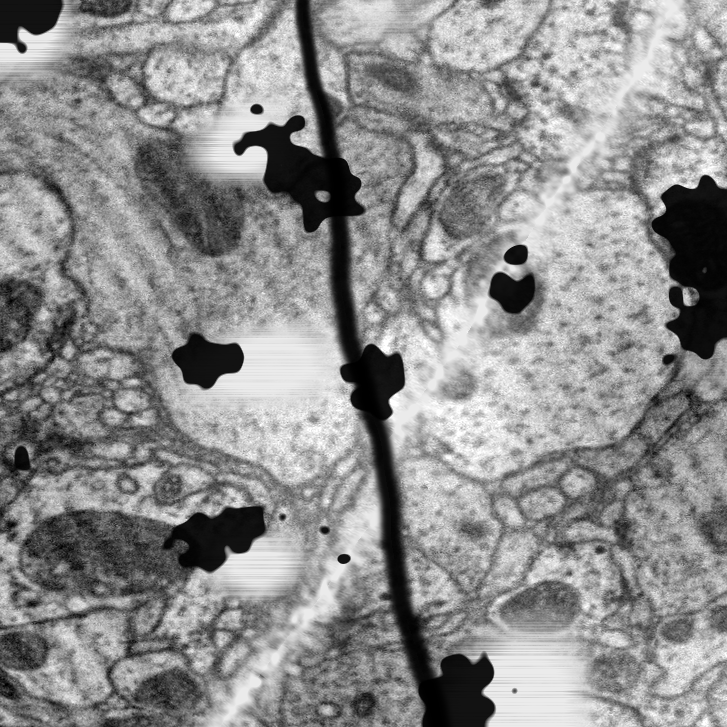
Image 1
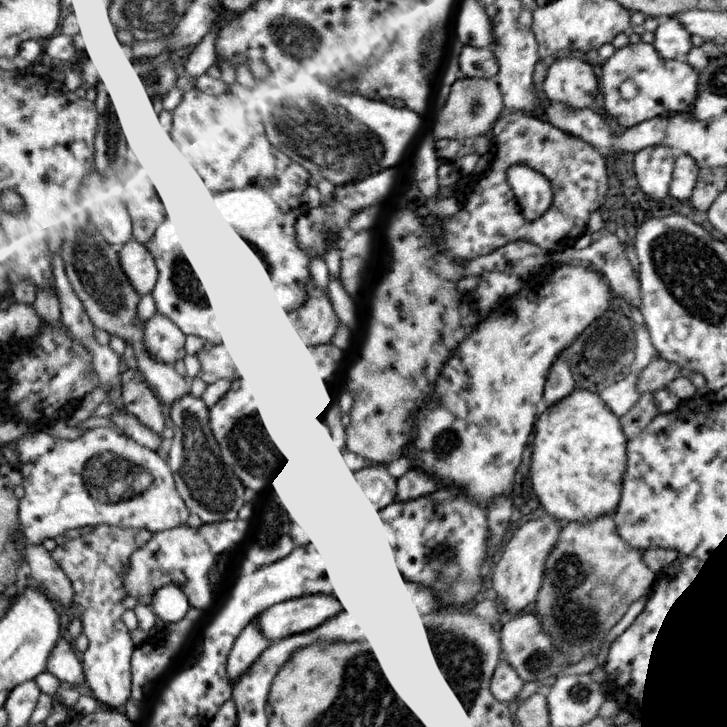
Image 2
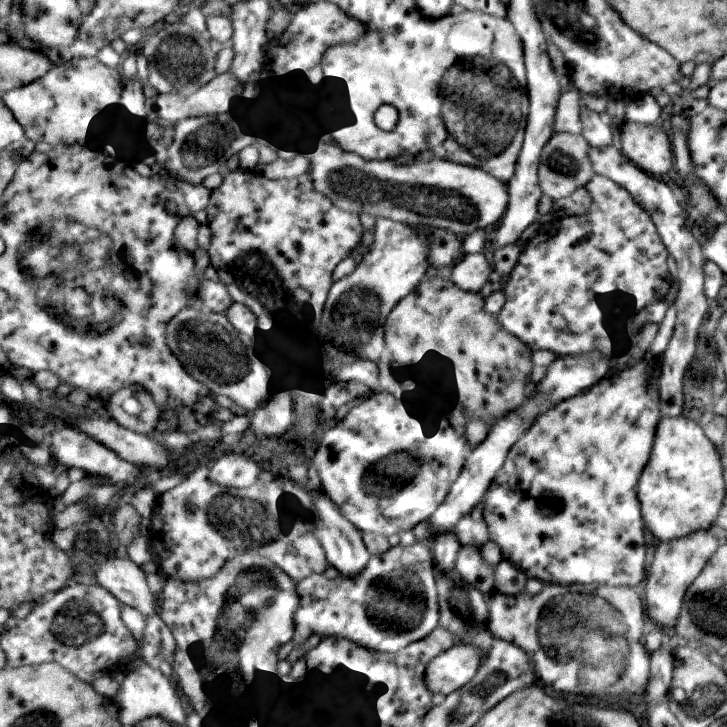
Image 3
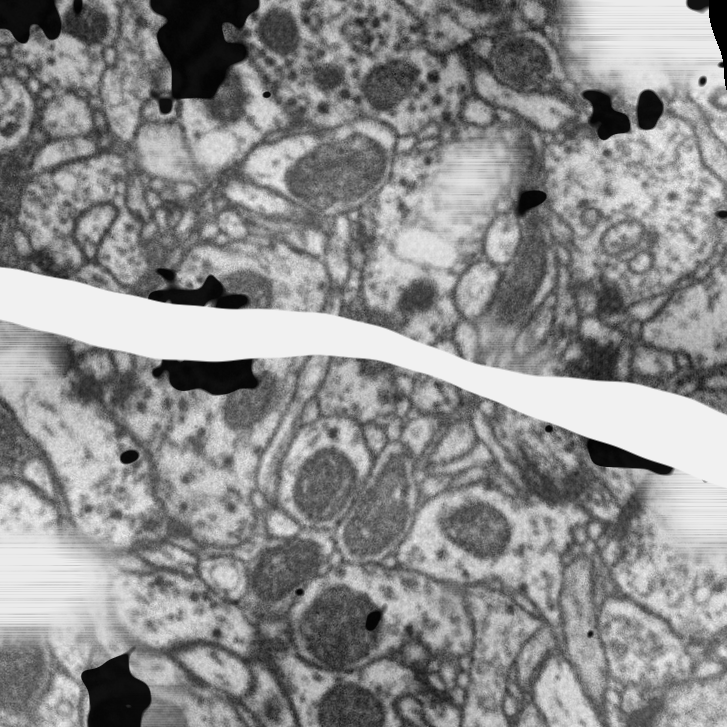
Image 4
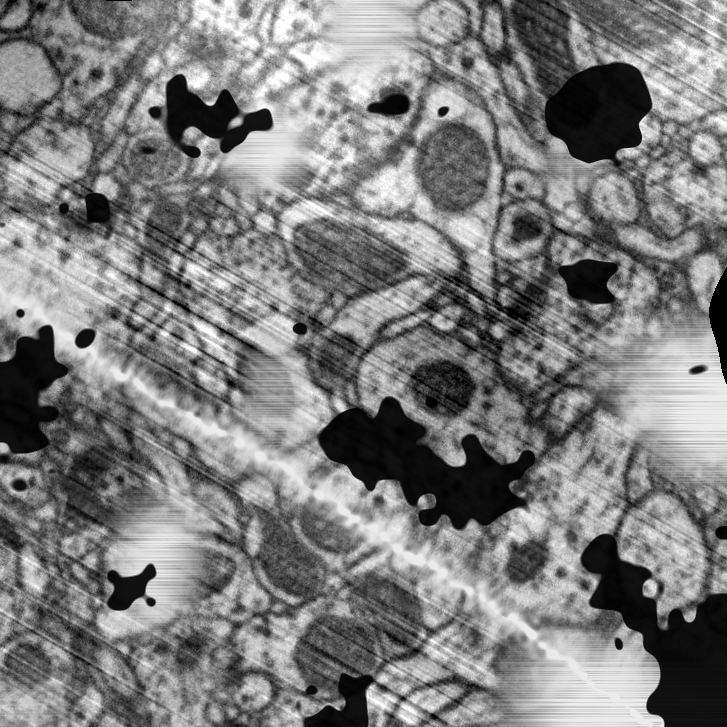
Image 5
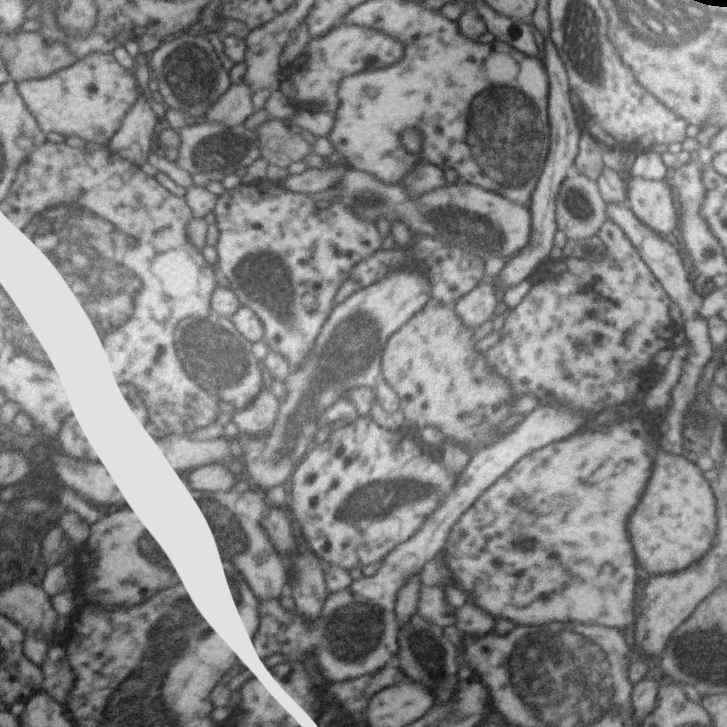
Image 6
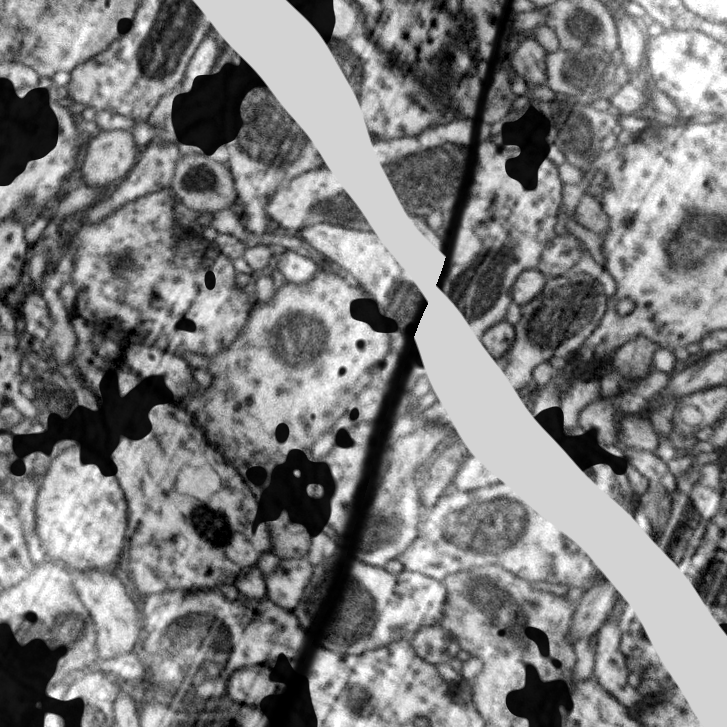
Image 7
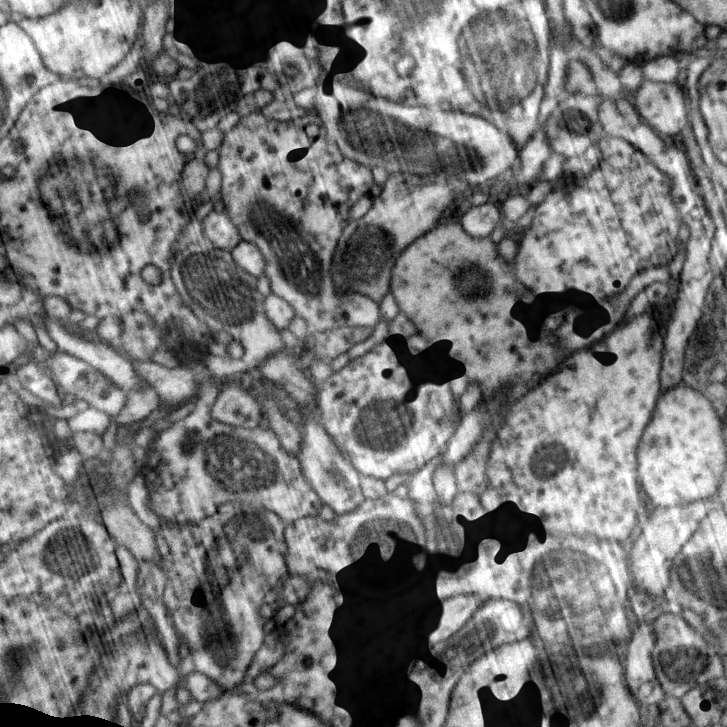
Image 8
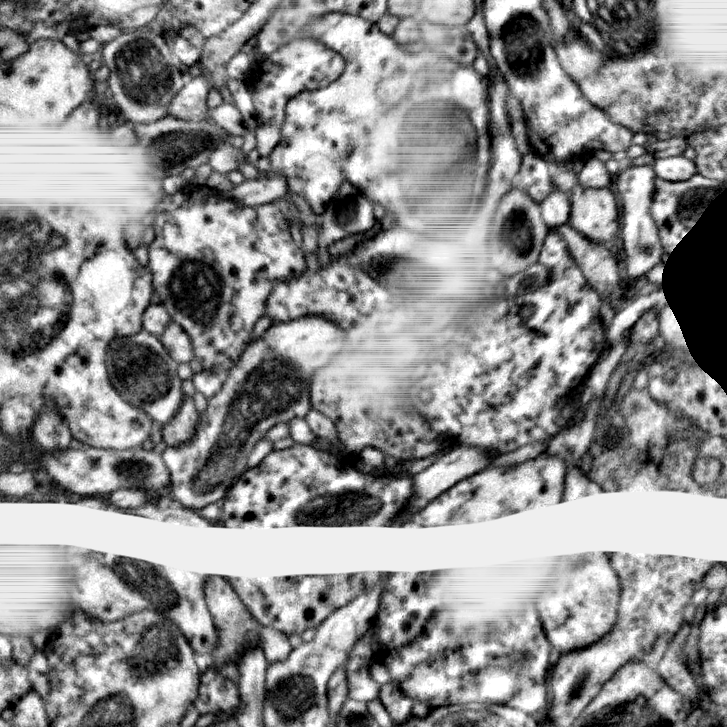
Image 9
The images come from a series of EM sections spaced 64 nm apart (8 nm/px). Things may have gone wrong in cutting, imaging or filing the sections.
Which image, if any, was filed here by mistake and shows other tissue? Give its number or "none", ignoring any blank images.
1

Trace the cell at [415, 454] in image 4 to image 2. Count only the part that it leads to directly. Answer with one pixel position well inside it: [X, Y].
[93, 268]

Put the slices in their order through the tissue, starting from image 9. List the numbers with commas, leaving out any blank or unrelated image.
9, 6, 3, 8, 7, 5, 2, 4

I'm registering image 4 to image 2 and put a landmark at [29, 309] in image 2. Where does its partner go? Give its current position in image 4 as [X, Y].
[580, 329]

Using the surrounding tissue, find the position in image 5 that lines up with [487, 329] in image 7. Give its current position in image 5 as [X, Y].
[254, 424]

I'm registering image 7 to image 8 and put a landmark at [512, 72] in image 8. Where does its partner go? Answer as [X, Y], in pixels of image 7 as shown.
[258, 132]

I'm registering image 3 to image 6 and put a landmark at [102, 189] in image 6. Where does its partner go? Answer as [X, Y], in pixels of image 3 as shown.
[93, 193]

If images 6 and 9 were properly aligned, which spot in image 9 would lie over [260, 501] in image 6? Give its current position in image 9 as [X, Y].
[191, 516]

